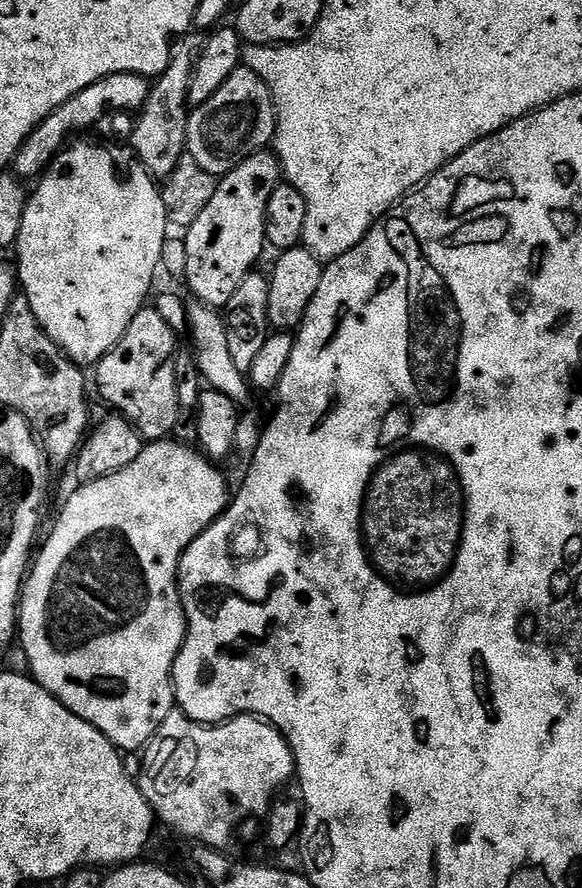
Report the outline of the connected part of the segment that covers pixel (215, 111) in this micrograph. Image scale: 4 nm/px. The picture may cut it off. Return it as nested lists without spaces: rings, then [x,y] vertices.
[[[241,66],[234,70],[234,74],[230,74],[230,78],[226,78],[226,82],[222,82],[222,86],[218,86],[218,94],[214,94],[214,98],[206,98],[202,106],[191,109],[186,152],[194,158],[194,162],[198,162],[198,166],[202,166],[202,170],[219,178],[234,170],[255,152],[265,151],[273,143],[275,134],[276,107],[266,82],[262,82],[262,78],[258,78],[258,74],[254,74],[249,68]]]

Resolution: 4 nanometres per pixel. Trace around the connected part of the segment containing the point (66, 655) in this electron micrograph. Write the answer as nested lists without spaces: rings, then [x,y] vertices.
[[[165,438],[162,440],[153,440],[145,443],[142,454],[138,454],[138,458],[134,458],[134,462],[130,462],[130,466],[126,466],[126,470],[118,470],[118,474],[110,474],[106,478],[101,480],[95,480],[89,484],[80,484],[77,487],[77,492],[69,498],[64,504],[64,509],[60,512],[60,517],[56,520],[56,525],[52,528],[52,533],[43,540],[39,545],[38,551],[34,556],[34,563],[31,565],[30,571],[24,581],[24,586],[20,594],[20,619],[18,621],[18,644],[24,647],[24,656],[28,659],[27,671],[30,673],[33,680],[39,682],[46,691],[51,694],[55,700],[62,702],[62,706],[66,706],[66,710],[70,710],[74,714],[78,714],[78,718],[82,718],[86,722],[90,722],[90,726],[94,726],[99,730],[102,735],[108,739],[109,742],[114,745],[115,748],[119,748],[121,753],[124,754],[136,754],[141,751],[145,746],[152,741],[152,736],[160,728],[160,723],[177,707],[176,703],[176,689],[172,687],[172,667],[174,662],[178,658],[178,654],[182,650],[184,645],[184,636],[188,632],[188,620],[184,617],[184,607],[180,601],[180,585],[178,583],[178,577],[180,575],[180,555],[184,553],[189,546],[194,542],[194,538],[198,538],[202,533],[211,526],[217,518],[224,513],[224,509],[228,507],[230,503],[230,491],[228,492],[228,484],[224,481],[222,473],[216,469],[217,465],[213,463],[208,456],[201,454],[195,447],[177,443],[172,438]]]

